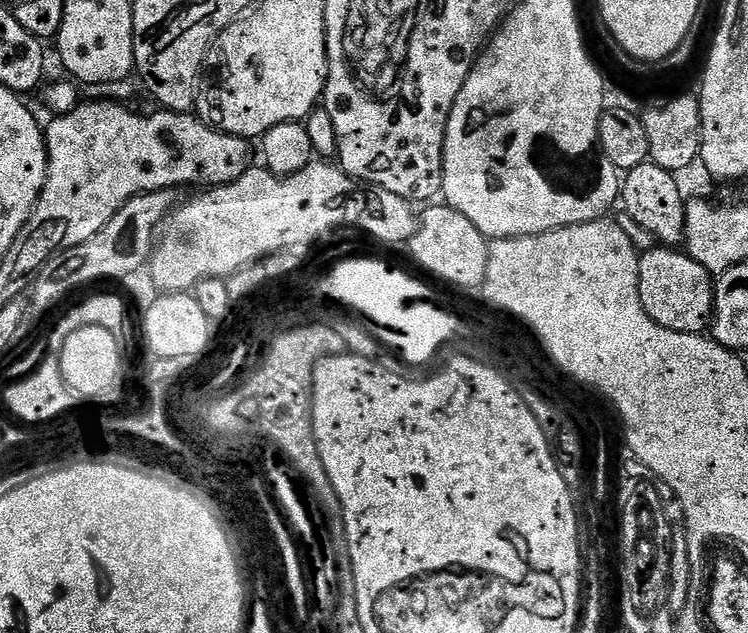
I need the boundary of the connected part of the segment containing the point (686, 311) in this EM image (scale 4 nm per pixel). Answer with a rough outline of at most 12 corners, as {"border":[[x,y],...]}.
{"border":[[653,246],[638,266],[646,314],[703,333],[713,273],[687,251]]}

